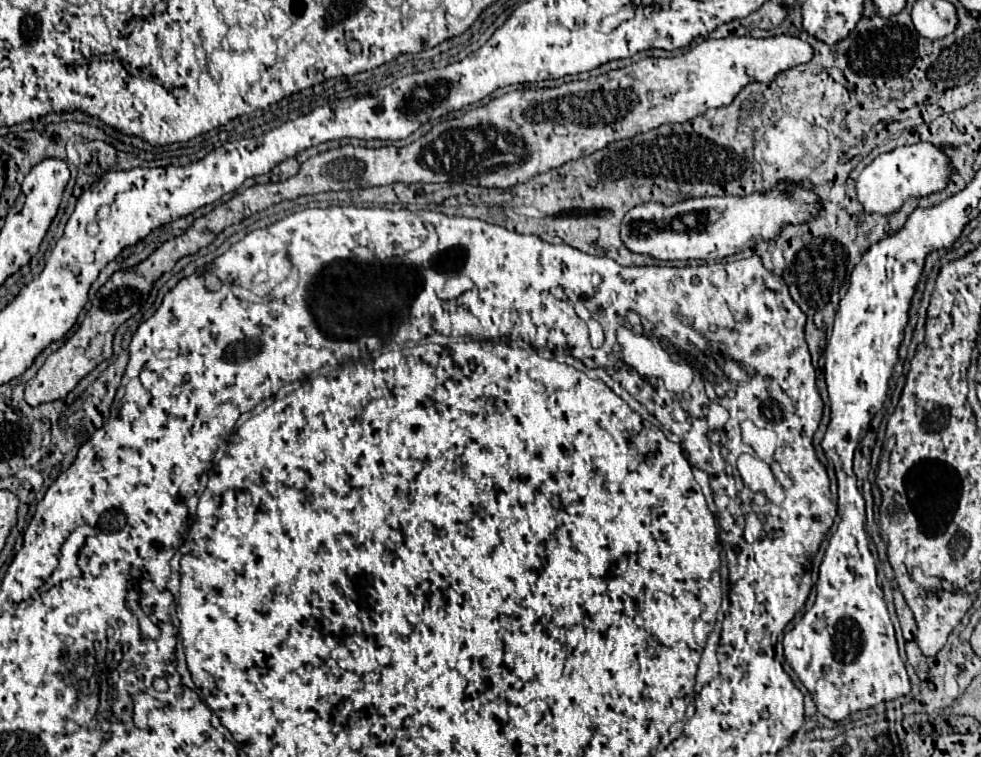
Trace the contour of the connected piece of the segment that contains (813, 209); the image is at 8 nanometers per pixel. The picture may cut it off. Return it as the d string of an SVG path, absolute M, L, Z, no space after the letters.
M787 184L765 194L749 194L741 198L691 198L665 206L659 202L645 202L631 208L621 220L621 240L627 250L645 254L657 260L721 260L743 252L757 242L771 240L779 234L781 224L805 222L819 212L817 196L799 186L789 186L791 196L783 196Z

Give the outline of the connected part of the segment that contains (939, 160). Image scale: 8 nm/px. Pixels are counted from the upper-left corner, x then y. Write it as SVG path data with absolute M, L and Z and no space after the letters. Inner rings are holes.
M917 142L911 146L899 146L891 152L879 154L861 174L855 184L857 198L865 212L889 216L901 210L901 206L911 198L929 196L933 192L943 190L953 176L951 158L943 146L935 146L931 142Z

